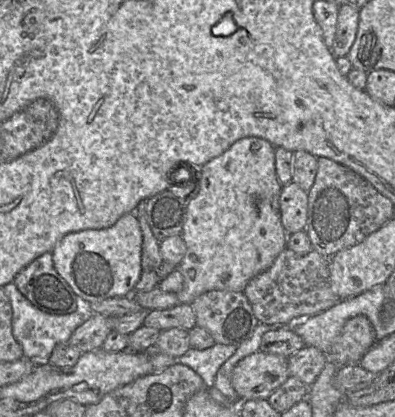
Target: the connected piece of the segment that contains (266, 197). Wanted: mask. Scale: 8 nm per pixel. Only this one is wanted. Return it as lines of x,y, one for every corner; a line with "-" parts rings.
245,137
233,143
221,155
195,171
184,167
196,179
196,191
187,202
186,217
181,236
186,252
176,267
183,275
183,288
177,293
164,292
158,287
148,292
130,292
126,297
138,303
143,310
164,310
181,304
191,304
198,296
213,290
244,292
248,282
271,267
286,248
288,234
282,222
279,197
282,189
275,170
275,147
259,137

